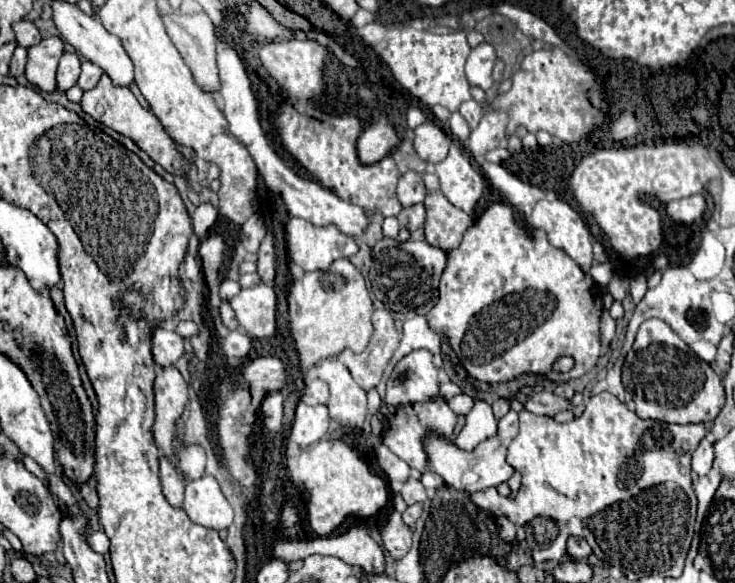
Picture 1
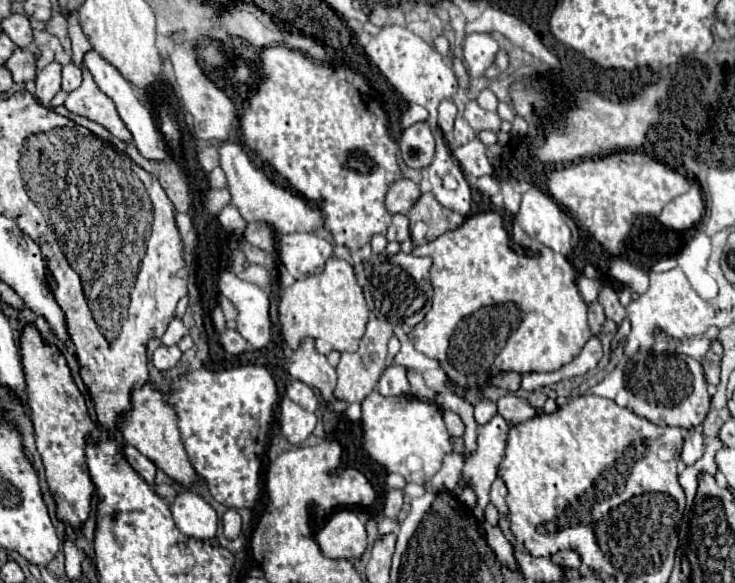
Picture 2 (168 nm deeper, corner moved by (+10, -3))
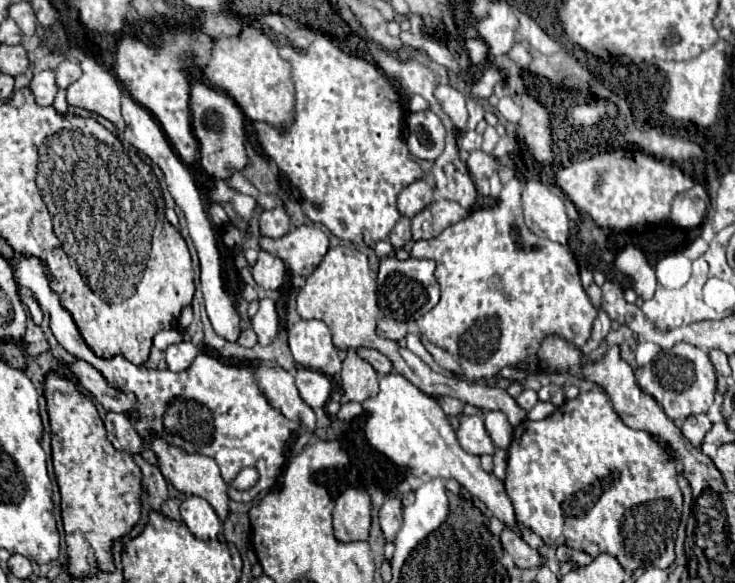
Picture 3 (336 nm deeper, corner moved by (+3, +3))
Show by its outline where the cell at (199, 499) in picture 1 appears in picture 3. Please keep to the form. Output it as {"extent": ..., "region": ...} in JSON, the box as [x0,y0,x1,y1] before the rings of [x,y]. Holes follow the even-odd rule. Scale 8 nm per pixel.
{"extent":[180,496,222,540],"region":[[[188,496],[180,504],[180,514],[182,514],[182,520],[188,526],[188,530],[200,540],[216,538],[222,530],[222,522],[220,522],[218,514],[200,496]]]}

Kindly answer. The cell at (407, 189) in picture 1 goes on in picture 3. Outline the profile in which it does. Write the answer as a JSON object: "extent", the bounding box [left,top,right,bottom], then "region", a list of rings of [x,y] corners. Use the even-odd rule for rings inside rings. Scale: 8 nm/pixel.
{"extent":[398,180,434,218],"region":[[[416,180],[416,182],[408,184],[408,188],[404,188],[404,192],[400,192],[398,210],[400,210],[400,214],[412,218],[422,208],[426,208],[432,200],[434,200],[432,188],[424,180]]]}

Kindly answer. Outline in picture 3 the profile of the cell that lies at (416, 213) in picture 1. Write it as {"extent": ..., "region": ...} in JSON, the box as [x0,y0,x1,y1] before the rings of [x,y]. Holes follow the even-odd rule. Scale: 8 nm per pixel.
{"extent":[388,216,412,248],"region":[[[402,216],[402,218],[396,222],[396,226],[392,228],[392,232],[390,232],[388,240],[392,242],[392,246],[394,246],[394,248],[402,248],[402,246],[406,246],[406,244],[412,240],[412,232],[410,232],[410,218],[408,218],[408,216]]]}

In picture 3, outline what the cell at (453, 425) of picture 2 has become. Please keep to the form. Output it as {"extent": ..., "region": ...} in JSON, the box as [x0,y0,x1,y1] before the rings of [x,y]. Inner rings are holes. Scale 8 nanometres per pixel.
{"extent":[456,414,494,454],"region":[[[460,414],[458,416],[460,420],[460,426],[456,430],[456,436],[458,436],[458,442],[460,446],[470,452],[470,454],[494,454],[494,444],[484,428],[484,420],[482,416],[466,416],[466,414]]]}

